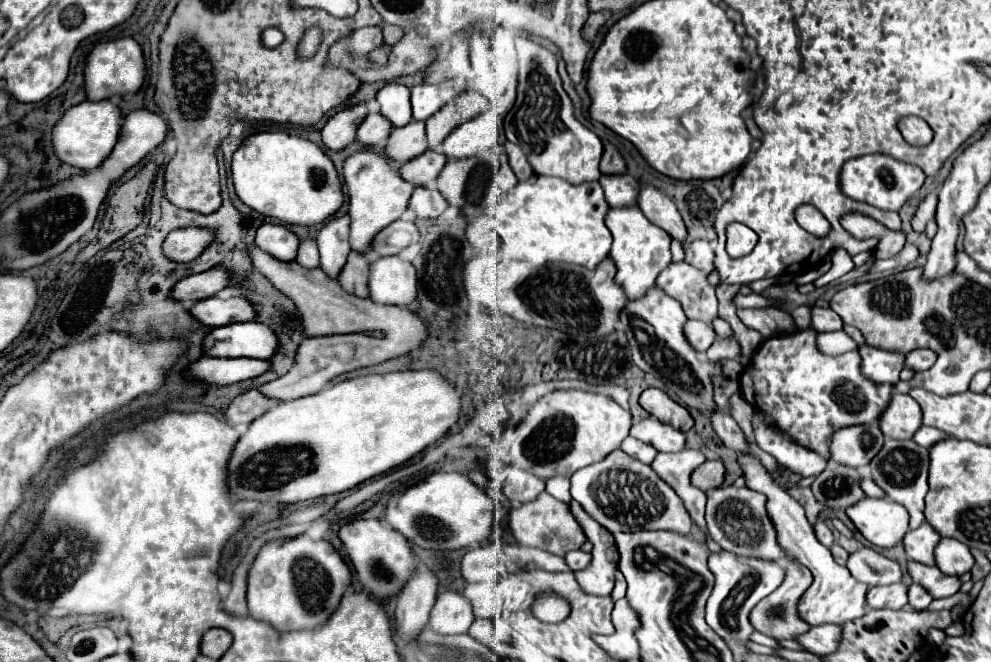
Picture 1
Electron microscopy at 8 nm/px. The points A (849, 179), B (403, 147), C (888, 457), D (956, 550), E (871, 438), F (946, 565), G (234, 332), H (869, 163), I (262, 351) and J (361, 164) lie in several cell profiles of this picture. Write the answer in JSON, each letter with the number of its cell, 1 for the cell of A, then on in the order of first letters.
{"A":1,"B":2,"C":3,"D":4,"E":5,"F":4,"G":6,"H":1,"I":6,"J":7}

